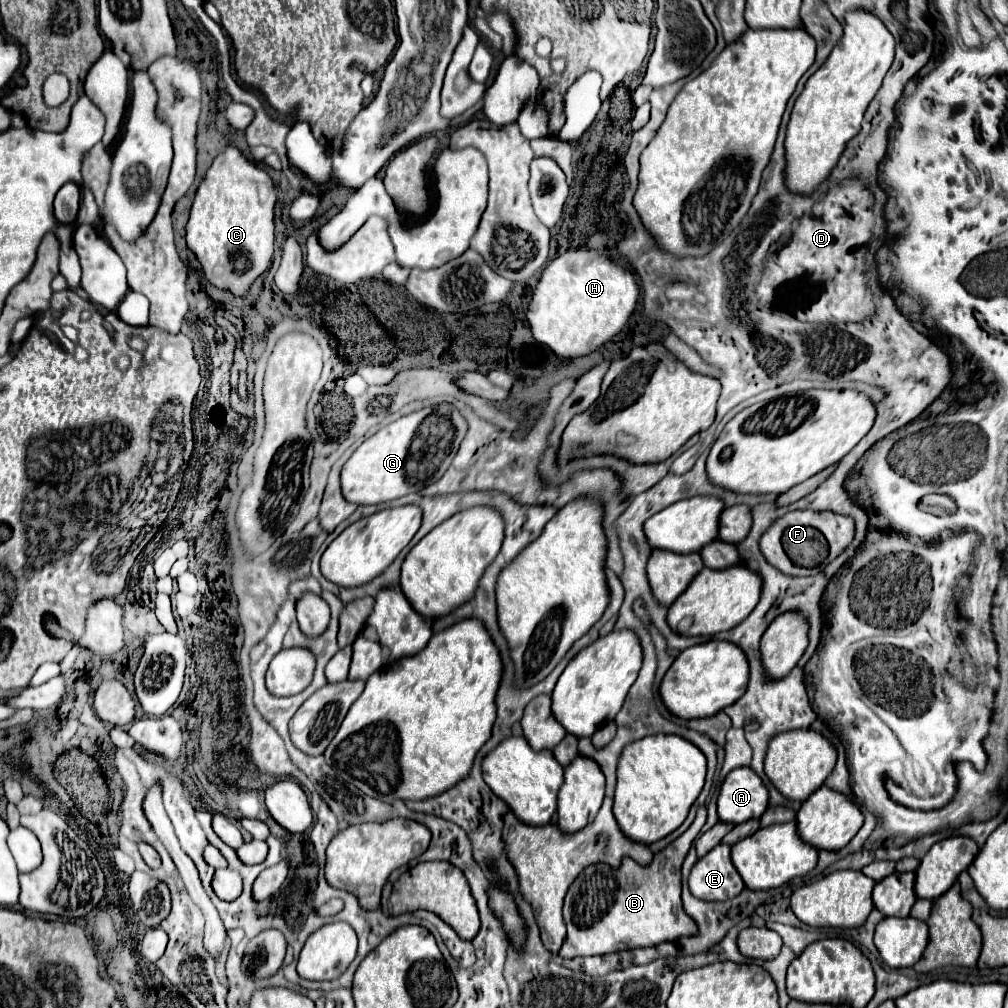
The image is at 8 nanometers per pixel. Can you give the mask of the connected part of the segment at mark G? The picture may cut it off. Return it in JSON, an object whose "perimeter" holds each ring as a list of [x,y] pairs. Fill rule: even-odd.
{"perimeter":[[[439,404],[427,406],[387,424],[367,438],[341,470],[343,496],[355,504],[381,504],[411,492],[421,492],[431,482],[437,482],[443,476],[441,468],[445,458],[451,456],[451,452],[453,458],[457,454],[453,448],[457,430],[451,422],[455,408],[449,406],[449,412],[451,414],[441,414]]]}

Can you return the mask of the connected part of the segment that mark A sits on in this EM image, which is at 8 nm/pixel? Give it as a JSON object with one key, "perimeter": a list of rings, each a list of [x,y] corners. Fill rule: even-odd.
{"perimeter":[[[739,768],[727,774],[719,800],[719,820],[741,824],[751,818],[761,818],[769,804],[769,790],[751,768]]]}

